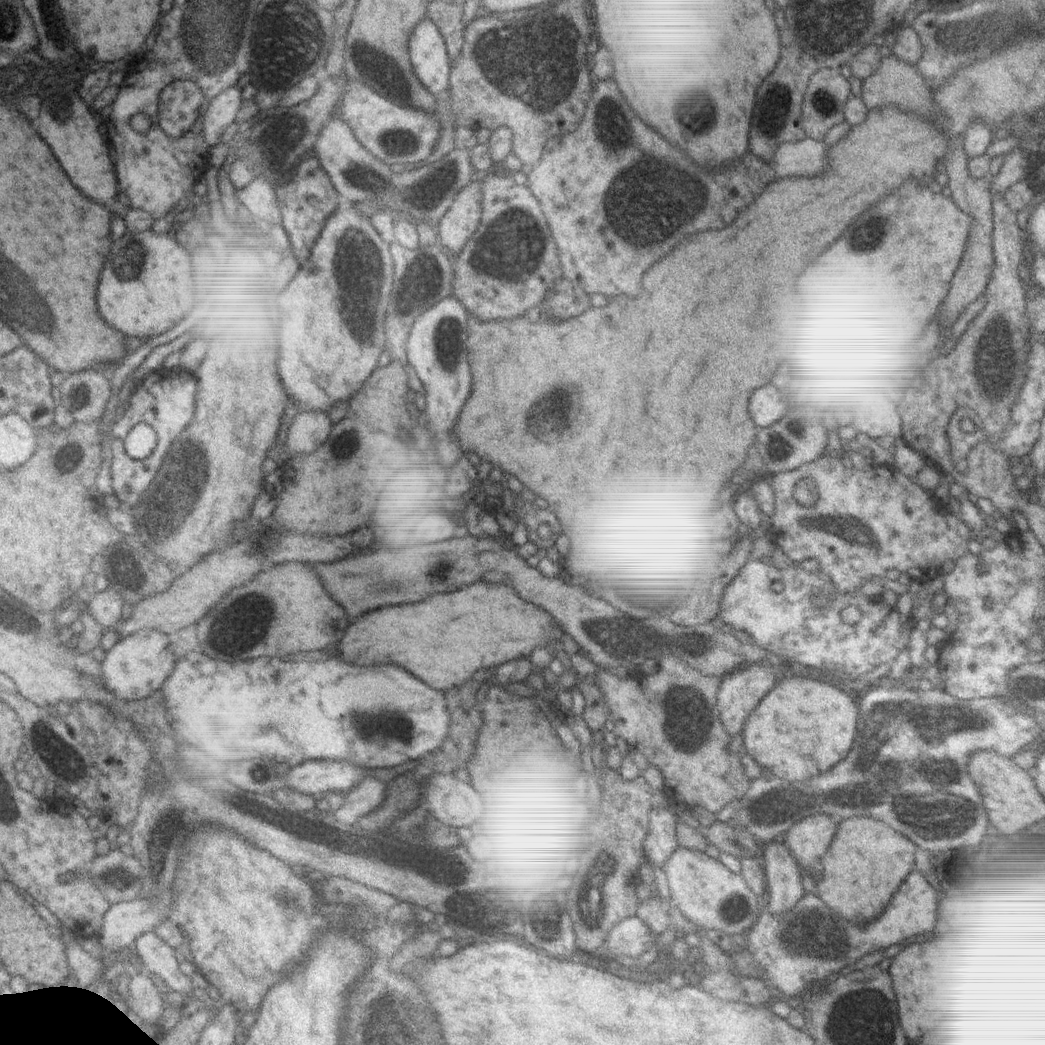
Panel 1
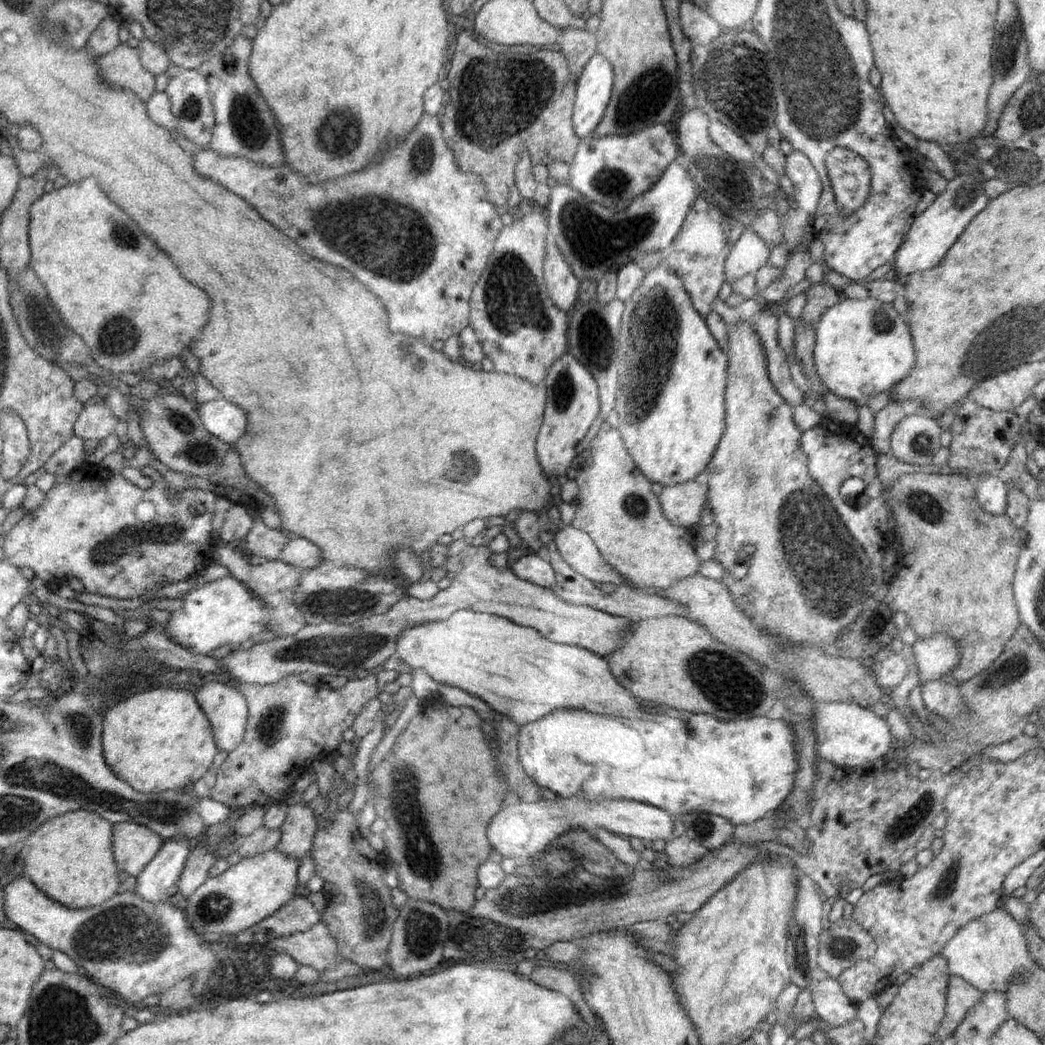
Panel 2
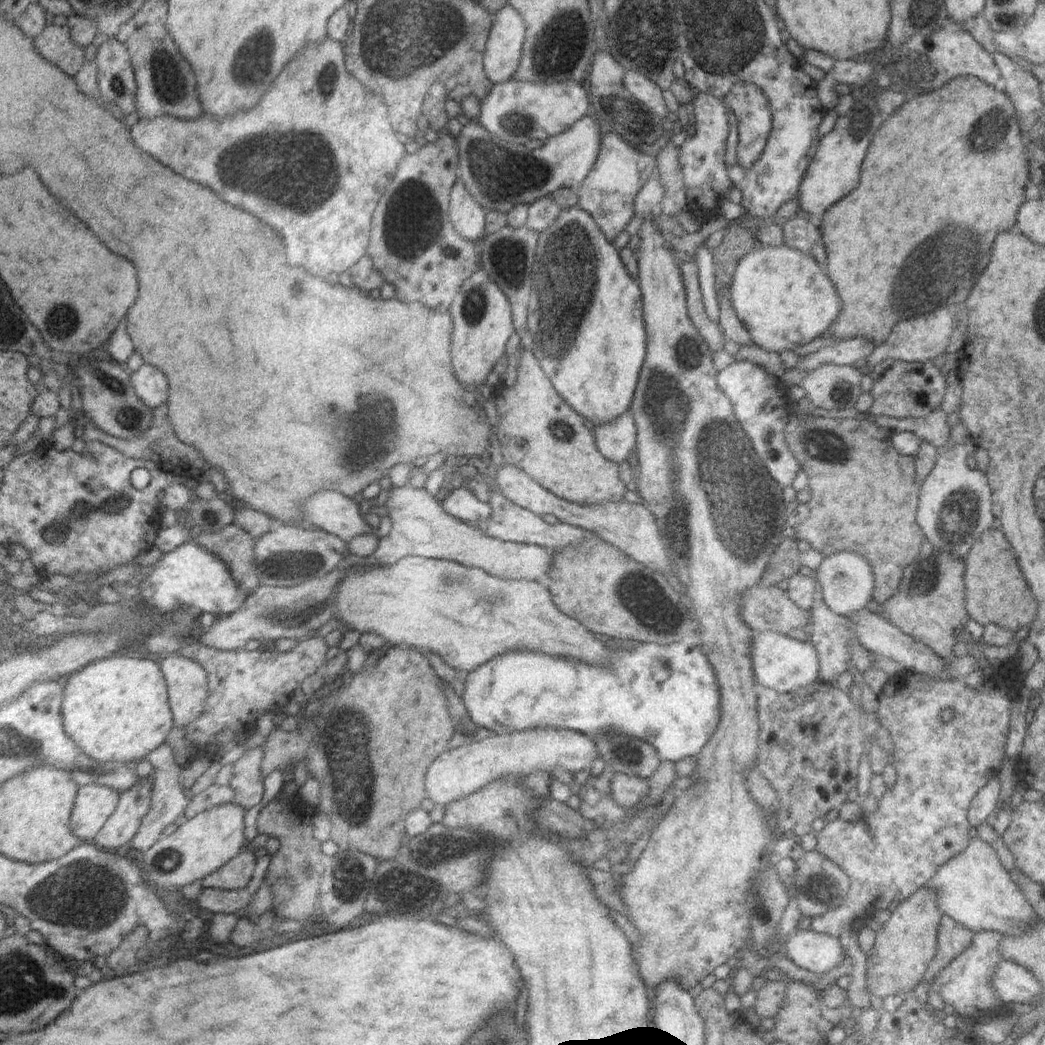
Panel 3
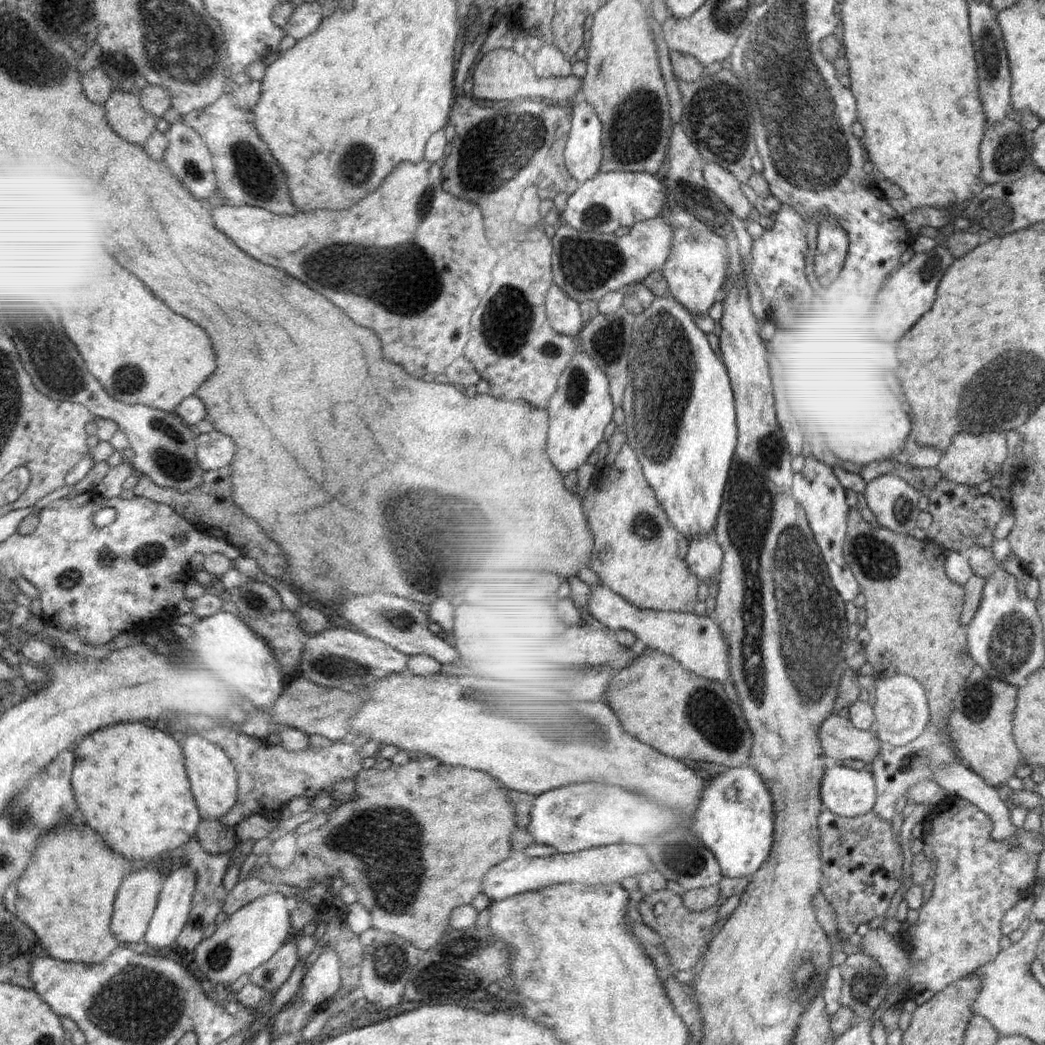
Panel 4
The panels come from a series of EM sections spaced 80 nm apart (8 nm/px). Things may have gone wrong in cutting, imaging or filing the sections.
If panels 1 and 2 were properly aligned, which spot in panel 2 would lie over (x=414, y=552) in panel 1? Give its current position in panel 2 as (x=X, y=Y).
(x=556, y=594)

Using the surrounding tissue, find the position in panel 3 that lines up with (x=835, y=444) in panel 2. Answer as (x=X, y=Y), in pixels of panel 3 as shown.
(x=753, y=386)

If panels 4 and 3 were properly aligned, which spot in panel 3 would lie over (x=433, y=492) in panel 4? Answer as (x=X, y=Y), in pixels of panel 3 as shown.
(x=345, y=392)

